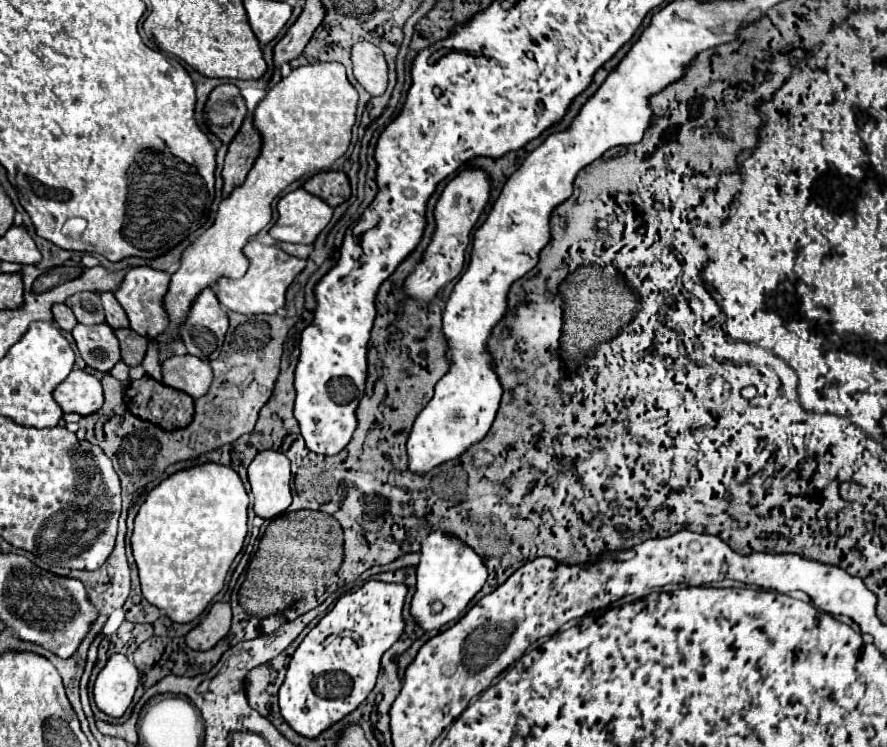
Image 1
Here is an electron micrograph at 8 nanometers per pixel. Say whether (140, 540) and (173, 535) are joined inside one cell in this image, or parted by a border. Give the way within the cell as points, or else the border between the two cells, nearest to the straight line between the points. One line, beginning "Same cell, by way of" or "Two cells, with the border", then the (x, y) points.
Same cell, by way of (156, 543)

